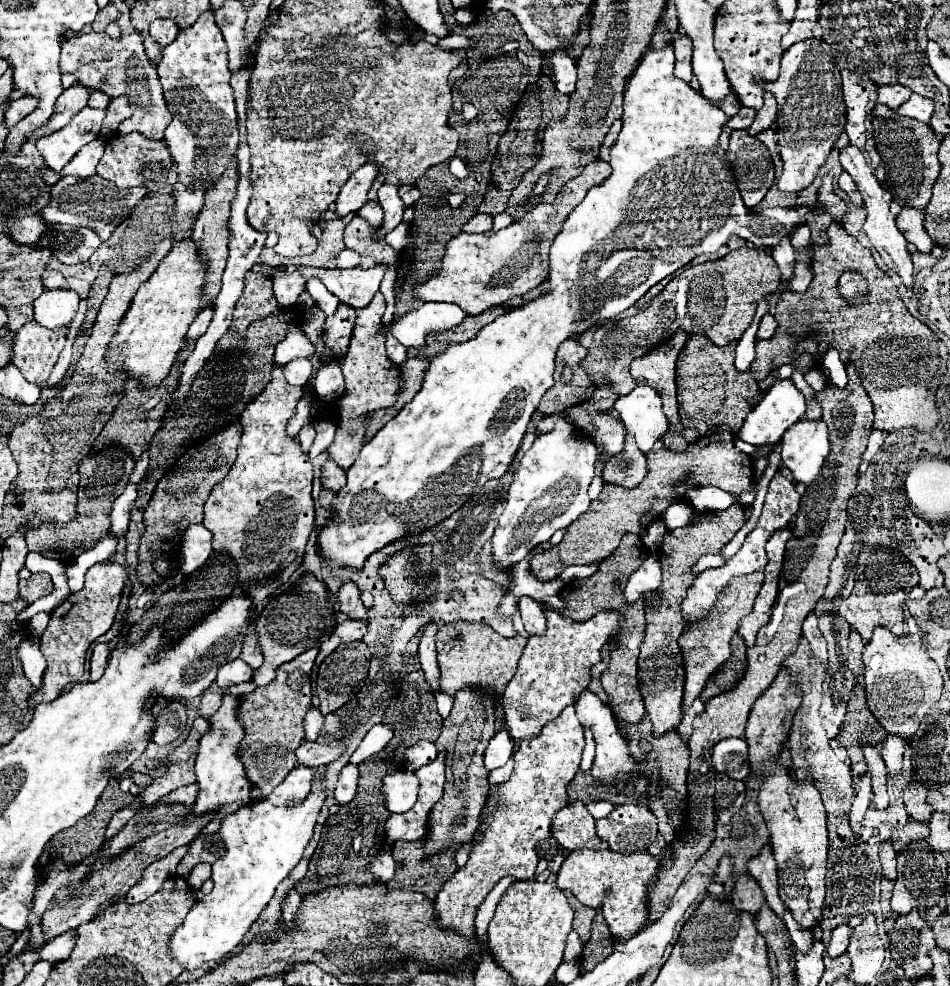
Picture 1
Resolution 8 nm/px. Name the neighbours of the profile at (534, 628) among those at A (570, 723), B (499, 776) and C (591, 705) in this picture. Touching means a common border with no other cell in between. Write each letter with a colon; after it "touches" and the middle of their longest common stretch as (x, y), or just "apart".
A: apart
B: apart
C: apart

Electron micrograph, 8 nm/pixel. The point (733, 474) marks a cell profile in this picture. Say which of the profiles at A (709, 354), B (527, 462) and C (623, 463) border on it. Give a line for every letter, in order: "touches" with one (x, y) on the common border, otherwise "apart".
A: touches (718, 433)
B: touches (580, 515)
C: touches (641, 480)

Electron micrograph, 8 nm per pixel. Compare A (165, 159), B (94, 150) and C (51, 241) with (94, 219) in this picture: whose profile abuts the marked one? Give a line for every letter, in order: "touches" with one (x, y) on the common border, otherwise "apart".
A: touches (121, 189)
B: touches (78, 176)
C: touches (79, 226)

